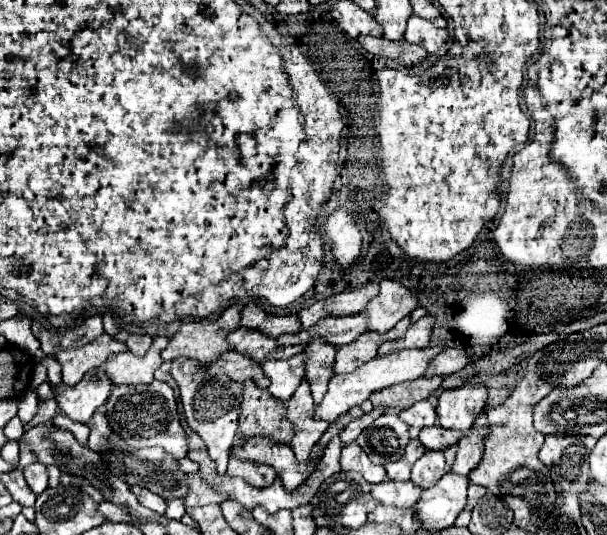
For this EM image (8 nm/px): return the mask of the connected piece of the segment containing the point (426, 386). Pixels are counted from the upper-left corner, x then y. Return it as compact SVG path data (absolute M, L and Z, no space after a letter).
M420 377L414 381L398 383L380 391L374 391L370 395L370 401L374 407L386 407L386 409L408 409L410 405L428 399L434 391L440 389L442 377Z

